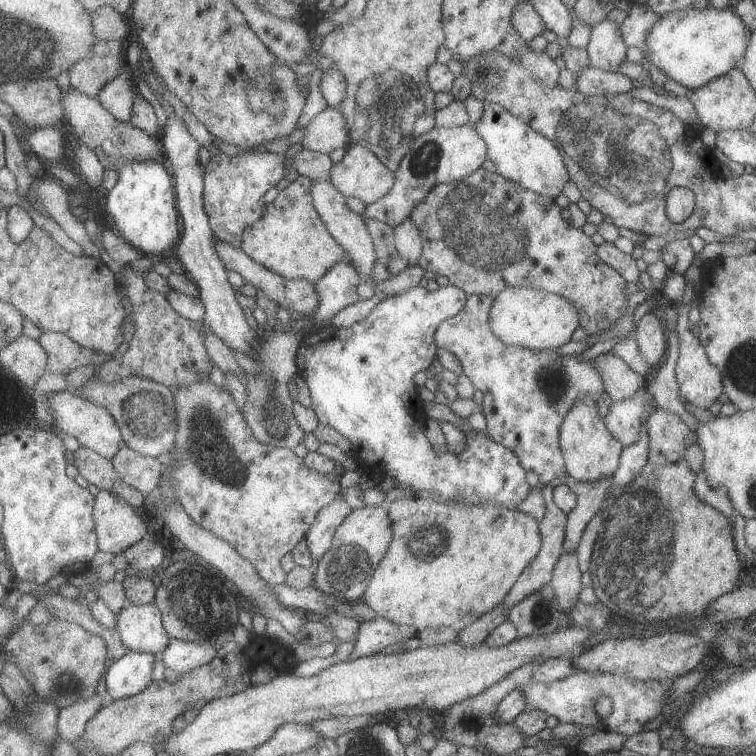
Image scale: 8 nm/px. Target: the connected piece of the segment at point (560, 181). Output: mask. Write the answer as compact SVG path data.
M500 104L484 105L483 110L482 119L472 123L472 126L485 139L489 147L488 158L494 162L496 172L542 196L557 198L562 194L564 184L571 178L561 150L548 137L534 130L526 121L514 116Z

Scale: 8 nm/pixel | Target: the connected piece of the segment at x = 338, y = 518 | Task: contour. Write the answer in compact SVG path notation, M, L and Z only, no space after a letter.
M344 494L319 514L307 537L312 557L320 562L333 549L336 533L354 512Z

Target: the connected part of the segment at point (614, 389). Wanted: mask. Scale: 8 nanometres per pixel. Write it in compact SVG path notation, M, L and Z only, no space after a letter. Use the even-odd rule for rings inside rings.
M612 352L597 356L593 362L612 402L631 397L646 383L644 376L634 372L621 357Z

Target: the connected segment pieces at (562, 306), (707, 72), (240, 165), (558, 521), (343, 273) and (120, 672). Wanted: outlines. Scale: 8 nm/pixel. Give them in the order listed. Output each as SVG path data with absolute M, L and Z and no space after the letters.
M506 287L501 293L497 294L494 300L489 314L490 326L493 333L508 345L535 351L557 350L563 344L571 341L572 334L580 326L578 311L567 298L559 294L536 290L534 287Z
M711 6L704 10L687 8L660 15L660 18L648 29L644 51L645 57L651 64L665 72L670 79L695 91L706 86L712 79L728 74L728 71L733 68L740 69L749 37L747 26L733 8L724 10L718 10Z
M266 150L233 156L218 152L218 156L207 164L205 201L218 239L237 247L244 246L247 230L264 219L268 212L264 196L288 176L288 168L295 168L289 156L288 152L269 153Z
M554 484L544 485L540 488L545 500L545 517L542 522L539 522L539 531L541 534L541 547L536 555L536 558L526 566L522 571L522 574L518 577L518 580L514 583L508 596L504 598L504 604L510 609L517 602L520 602L523 598L526 598L529 594L540 590L542 586L551 584L553 577L553 570L559 558L564 554L563 546L565 541L565 528L567 525L567 514L556 506L553 499Z
M339 262L329 270L326 276L317 282L321 296L321 309L314 316L317 322L324 325L334 316L338 316L344 308L358 304L362 300L358 292L362 281L363 276L353 262Z
M132 651L107 672L108 696L111 701L124 700L144 692L155 681L159 656Z

